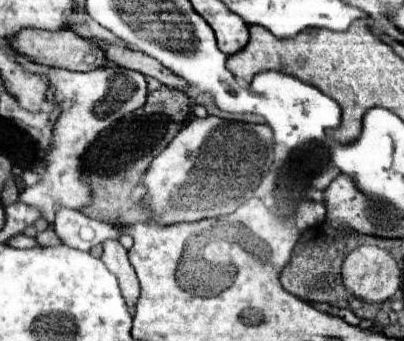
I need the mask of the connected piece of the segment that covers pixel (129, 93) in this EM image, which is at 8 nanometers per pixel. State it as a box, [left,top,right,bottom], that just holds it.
[18,66,146,224]

